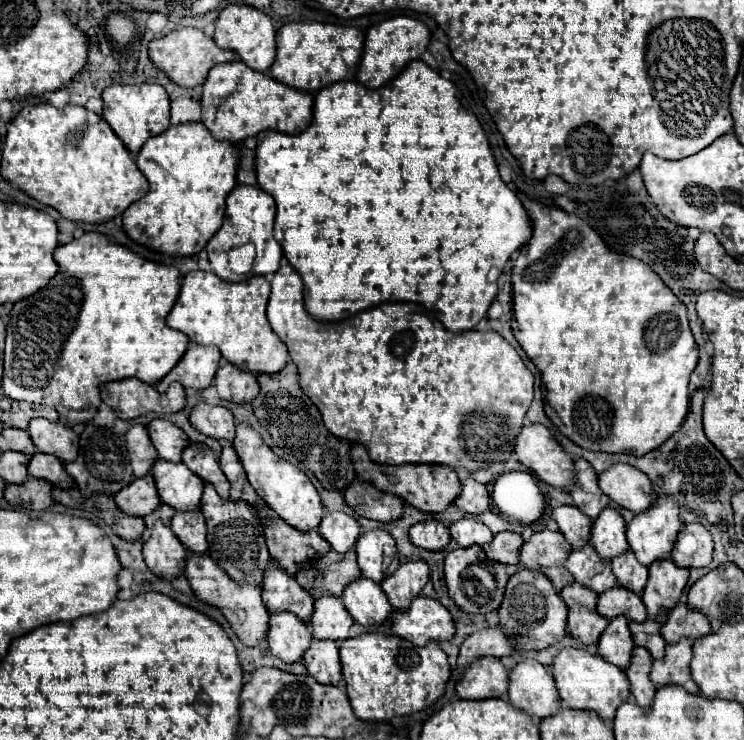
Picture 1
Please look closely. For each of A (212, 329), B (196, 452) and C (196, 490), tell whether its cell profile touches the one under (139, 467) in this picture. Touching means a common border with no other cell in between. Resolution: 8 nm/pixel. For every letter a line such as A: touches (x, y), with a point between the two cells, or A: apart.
A: apart
B: apart
C: touches (152, 465)

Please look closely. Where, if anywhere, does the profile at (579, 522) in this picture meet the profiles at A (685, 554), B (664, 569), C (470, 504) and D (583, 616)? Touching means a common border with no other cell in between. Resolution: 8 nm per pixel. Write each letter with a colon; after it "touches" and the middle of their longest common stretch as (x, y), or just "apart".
A: apart
B: apart
C: apart
D: apart

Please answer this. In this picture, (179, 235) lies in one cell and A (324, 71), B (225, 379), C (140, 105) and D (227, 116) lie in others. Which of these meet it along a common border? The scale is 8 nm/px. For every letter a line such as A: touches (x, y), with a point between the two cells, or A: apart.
A: apart
B: apart
C: touches (149, 139)
D: touches (214, 138)

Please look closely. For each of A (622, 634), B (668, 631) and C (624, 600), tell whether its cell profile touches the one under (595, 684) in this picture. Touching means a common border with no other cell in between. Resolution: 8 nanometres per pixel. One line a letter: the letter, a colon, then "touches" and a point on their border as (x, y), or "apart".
A: touches (611, 663)
B: apart
C: apart

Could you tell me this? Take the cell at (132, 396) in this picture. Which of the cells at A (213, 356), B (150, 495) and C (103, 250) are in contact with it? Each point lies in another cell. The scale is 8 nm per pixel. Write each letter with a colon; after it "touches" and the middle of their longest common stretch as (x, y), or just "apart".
A: touches (168, 387)
B: apart
C: touches (123, 379)

